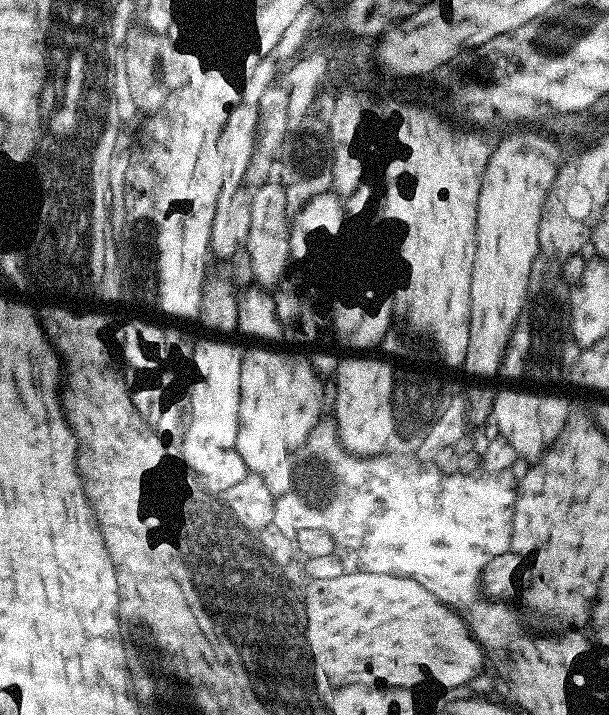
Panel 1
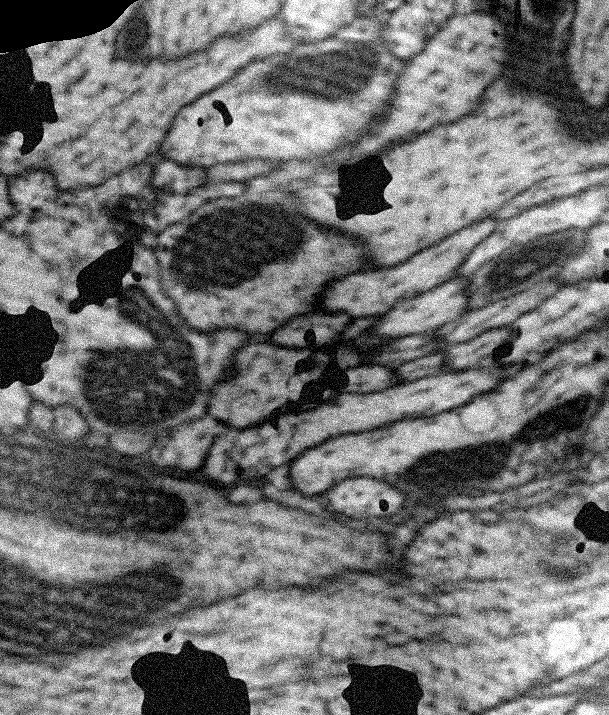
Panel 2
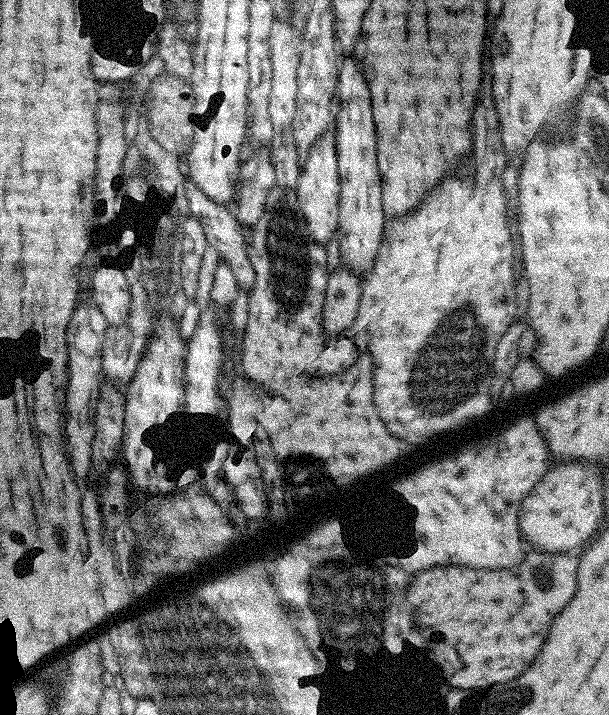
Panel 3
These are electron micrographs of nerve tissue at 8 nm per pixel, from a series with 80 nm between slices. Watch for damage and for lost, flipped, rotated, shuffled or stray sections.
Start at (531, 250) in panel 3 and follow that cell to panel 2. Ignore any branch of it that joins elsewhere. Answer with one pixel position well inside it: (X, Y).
(291, 102)

